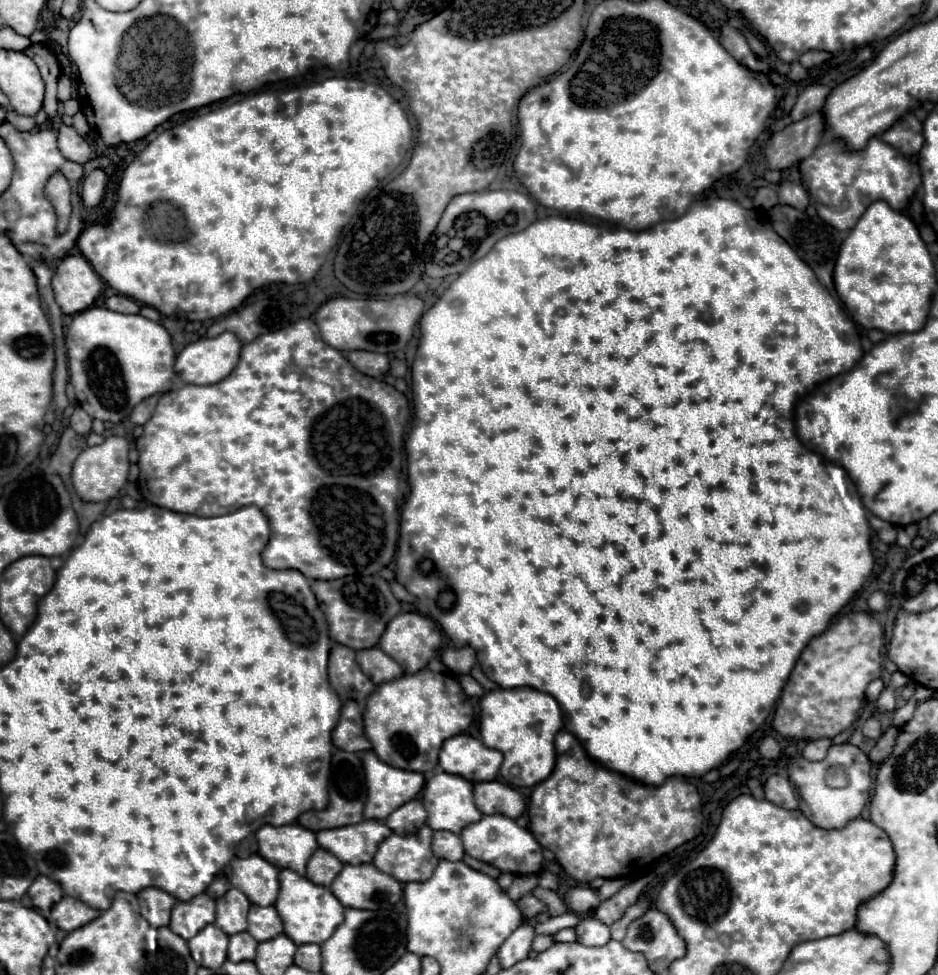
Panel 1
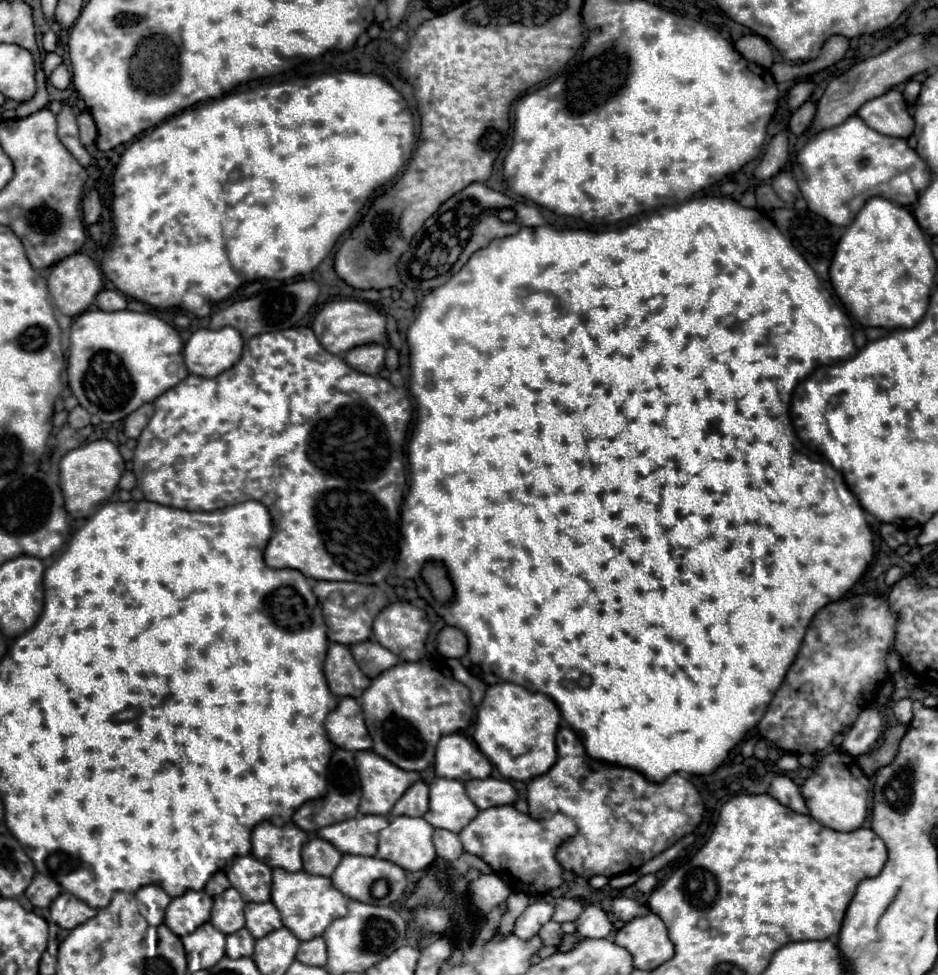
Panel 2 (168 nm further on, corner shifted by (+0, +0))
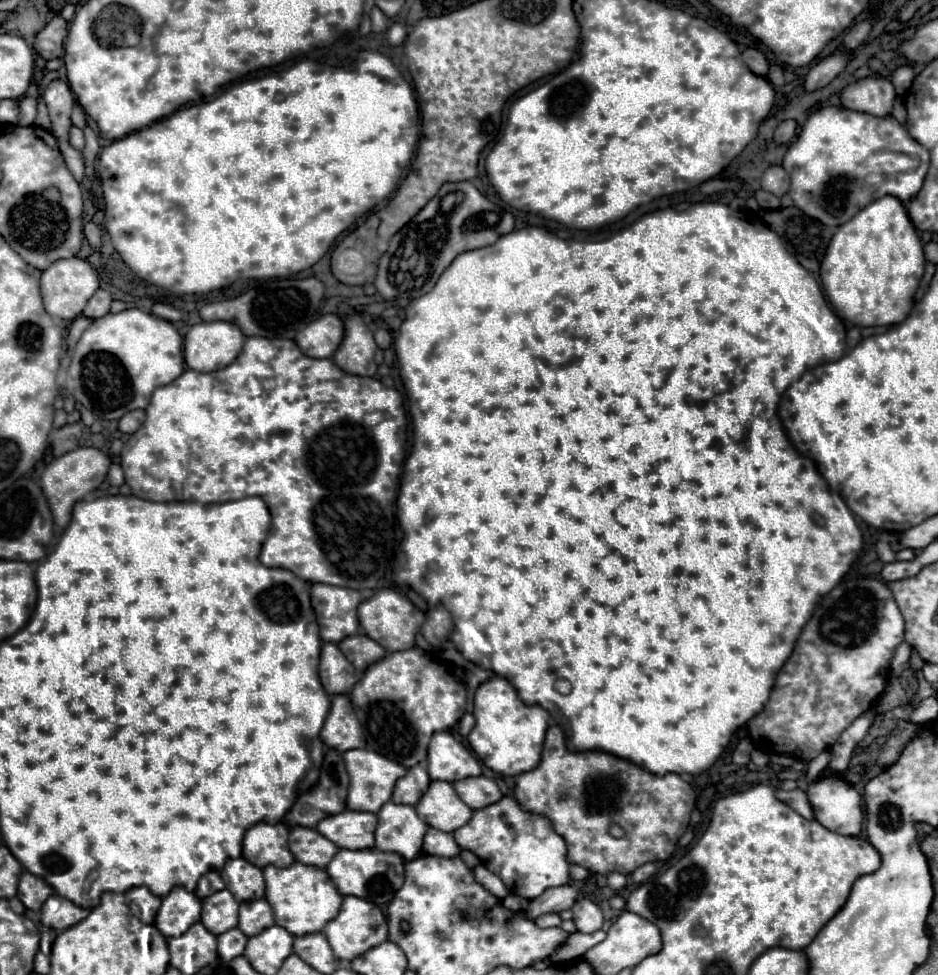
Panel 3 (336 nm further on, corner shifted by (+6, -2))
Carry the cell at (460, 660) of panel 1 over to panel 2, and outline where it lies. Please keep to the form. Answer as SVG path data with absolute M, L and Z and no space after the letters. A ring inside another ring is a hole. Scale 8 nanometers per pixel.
M446 625L446 627L438 633L436 643L438 643L438 651L440 651L444 657L460 659L460 657L466 655L466 651L468 651L466 635L464 635L460 629L450 627L450 625Z

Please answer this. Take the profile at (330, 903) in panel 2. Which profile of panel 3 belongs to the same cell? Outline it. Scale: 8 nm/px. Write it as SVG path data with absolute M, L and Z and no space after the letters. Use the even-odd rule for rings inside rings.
M294 861L286 869L268 865L264 867L264 879L266 879L266 901L270 901L270 907L274 909L274 919L280 927L284 927L292 935L318 933L324 929L328 921L332 921L338 915L342 895L336 891L334 883L330 881L324 869L302 865L298 861Z

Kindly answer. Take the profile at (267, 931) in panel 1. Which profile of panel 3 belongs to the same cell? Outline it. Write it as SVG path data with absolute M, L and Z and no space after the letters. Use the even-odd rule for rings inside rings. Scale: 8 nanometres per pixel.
M256 899L256 901L246 901L240 905L240 921L238 929L246 933L246 937L258 935L264 929L274 925L274 913L266 899Z

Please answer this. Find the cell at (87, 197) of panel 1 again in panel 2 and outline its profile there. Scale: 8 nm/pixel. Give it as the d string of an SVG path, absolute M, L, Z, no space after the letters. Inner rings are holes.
M90 191L84 201L82 201L82 209L84 209L84 221L86 225L94 225L100 219L100 211L102 211L102 203L96 191Z

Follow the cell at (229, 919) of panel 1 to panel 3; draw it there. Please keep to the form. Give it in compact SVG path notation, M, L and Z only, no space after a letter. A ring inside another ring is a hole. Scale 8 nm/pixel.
M228 889L202 901L202 925L206 925L206 929L214 935L226 933L238 925L238 901Z

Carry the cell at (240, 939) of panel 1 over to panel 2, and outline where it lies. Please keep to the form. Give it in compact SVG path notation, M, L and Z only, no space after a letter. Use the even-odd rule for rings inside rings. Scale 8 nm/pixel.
M240 929L236 933L230 933L226 937L226 955L230 959L240 959L240 957L252 957L256 939L250 935L248 929Z

